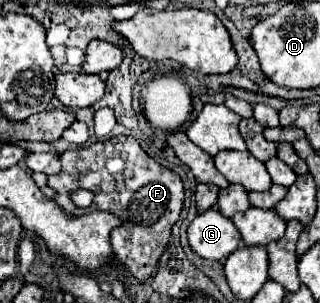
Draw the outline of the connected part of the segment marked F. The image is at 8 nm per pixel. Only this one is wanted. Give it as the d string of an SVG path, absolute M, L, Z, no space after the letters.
M115 136L105 142L95 142L89 148L75 148L61 154L63 170L55 176L49 176L49 186L57 190L55 202L69 214L83 216L87 208L77 208L69 194L73 190L85 188L95 194L89 212L107 210L121 218L121 226L111 232L111 246L115 258L139 280L147 282L153 274L161 254L167 248L171 228L179 220L183 208L183 184L181 178L159 166L143 148L135 142L133 136Z

